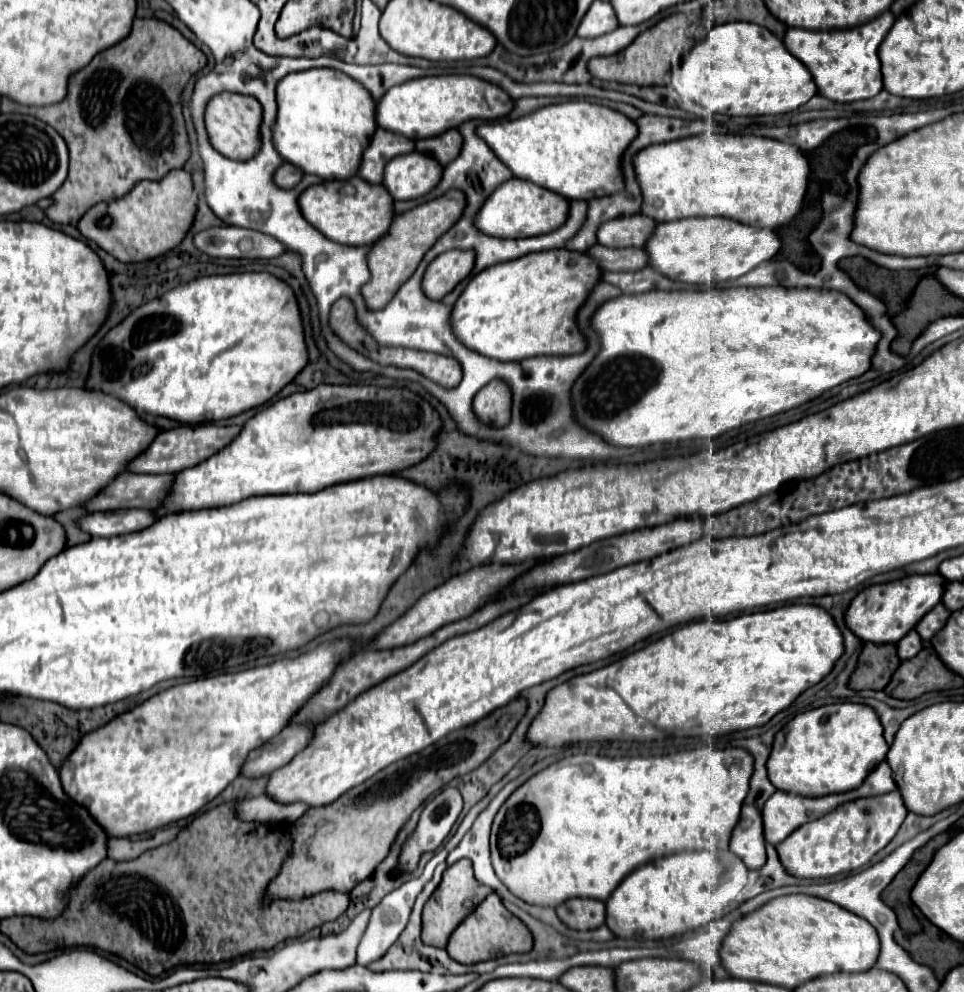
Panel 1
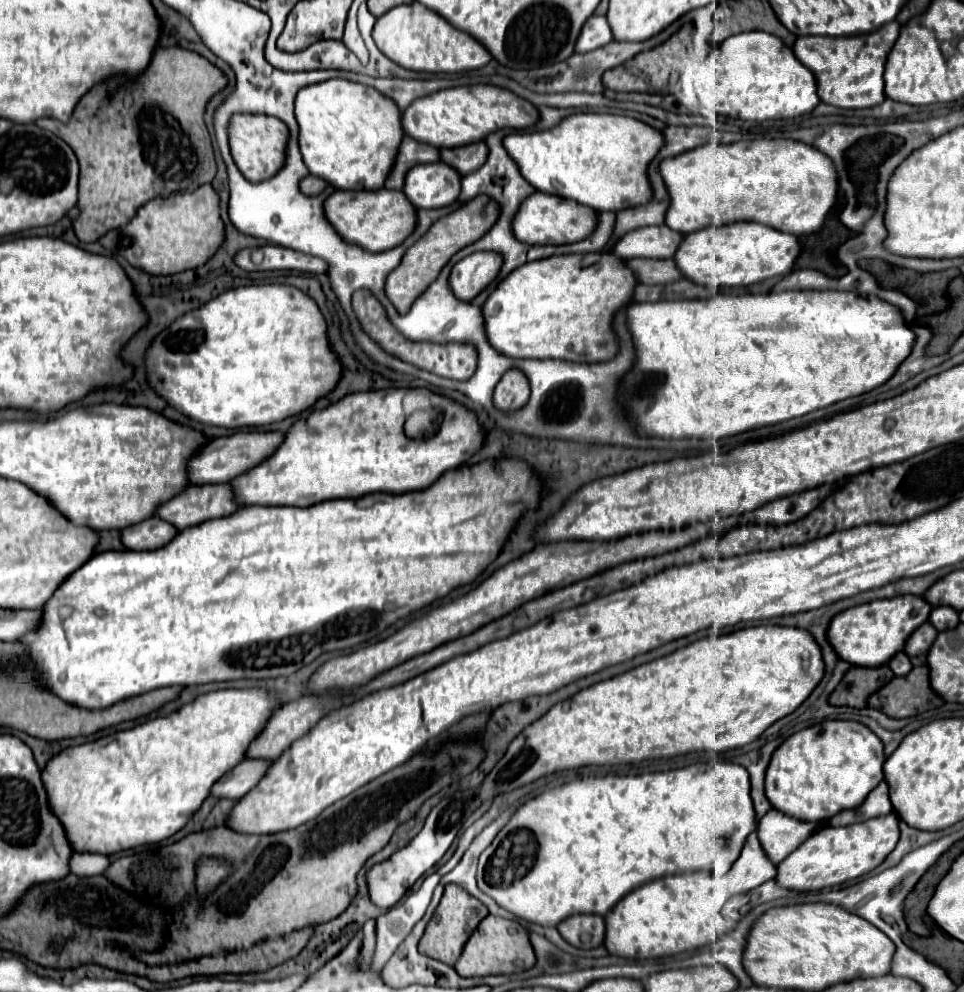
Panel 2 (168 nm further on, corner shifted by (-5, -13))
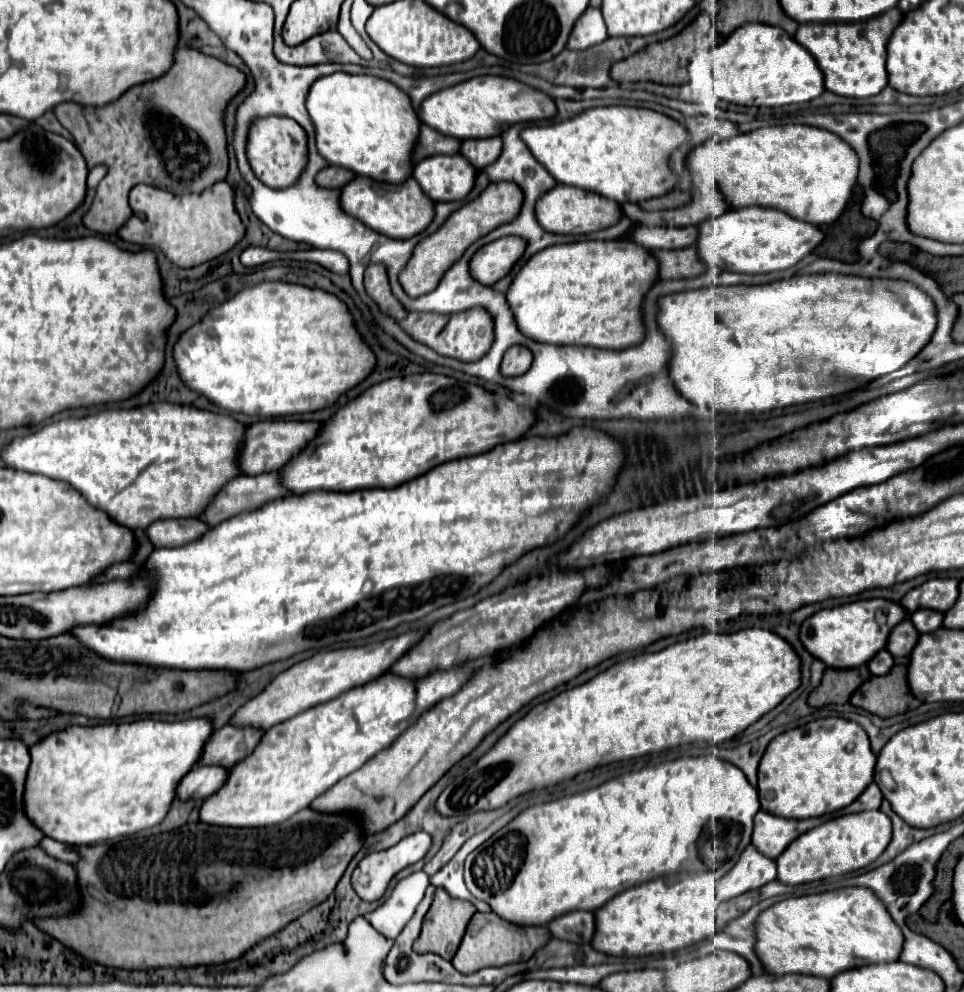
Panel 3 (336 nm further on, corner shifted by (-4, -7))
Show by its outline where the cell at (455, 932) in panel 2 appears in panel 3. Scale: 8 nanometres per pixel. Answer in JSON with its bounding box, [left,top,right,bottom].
[414,888,476,960]

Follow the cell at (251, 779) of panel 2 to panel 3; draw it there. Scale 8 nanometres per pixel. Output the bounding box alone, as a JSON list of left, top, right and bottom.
[176,766,228,800]

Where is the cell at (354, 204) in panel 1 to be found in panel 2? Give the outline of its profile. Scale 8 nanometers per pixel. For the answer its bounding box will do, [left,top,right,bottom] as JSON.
[323,190,417,252]

